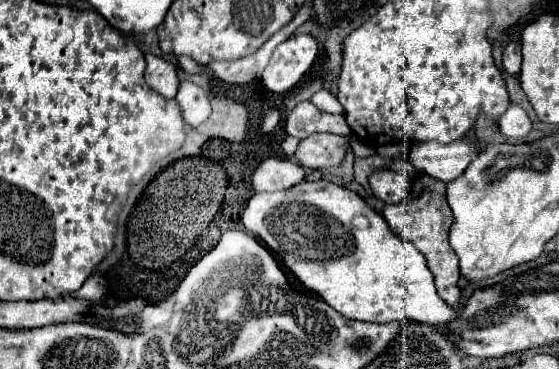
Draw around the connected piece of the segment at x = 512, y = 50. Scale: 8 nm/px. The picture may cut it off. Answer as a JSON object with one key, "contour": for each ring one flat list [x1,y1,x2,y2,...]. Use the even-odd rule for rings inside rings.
{"contour":[[510,40,506,46,504,46,504,68,508,74,518,74,520,72,520,62,522,62,522,56,520,56,520,42,518,40]]}

